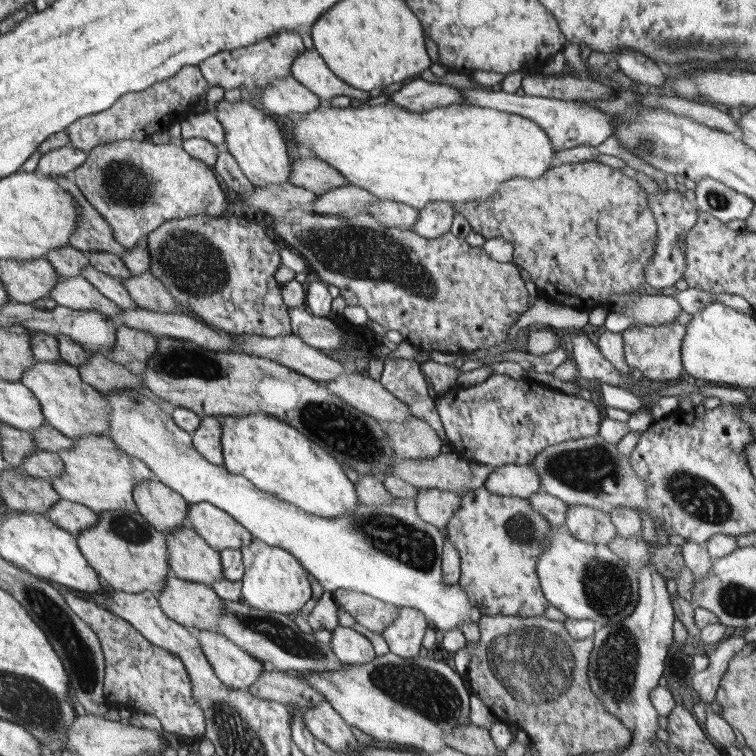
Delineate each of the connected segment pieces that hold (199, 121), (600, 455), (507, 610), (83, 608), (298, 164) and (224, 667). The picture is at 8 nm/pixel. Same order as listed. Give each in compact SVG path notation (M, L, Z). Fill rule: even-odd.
M193 112L179 124L181 124L183 142L189 140L189 138L201 138L201 140L207 140L207 142L215 144L219 150L225 146L225 128L215 118L215 114Z
M597 434L593 438L569 440L555 446L547 446L543 452L535 456L529 464L537 470L543 494L551 494L561 500L565 506L585 506L591 510L599 510L603 514L611 514L615 508L629 510L645 510L647 514L647 488L645 478L639 478L631 466L629 456L619 456L615 444L605 444L605 440Z
M487 488L467 490L461 506L447 522L447 538L459 550L459 586L469 600L479 606L481 616L521 616L535 618L551 606L541 590L535 570L539 556L547 548L551 524L543 514L531 510L527 500L499 496Z
M63 594L63 598L99 638L105 656L103 698L107 706L113 708L121 704L127 712L133 712L133 716L141 712L147 716L155 716L163 732L181 736L185 740L203 734L203 716L199 704L195 704L193 686L189 686L189 674L185 674L179 656L151 644L139 630L135 630L135 626L131 626L131 622L95 606L93 602L85 602L81 598L75 598L73 594Z
M297 154L289 182L293 186L311 190L315 194L323 194L327 190L349 184L347 178L343 174L339 174L333 166L329 166L323 160L313 158L313 156L305 156L305 154Z
M189 626L187 630L201 642L201 648L209 658L215 674L223 680L227 688L247 690L261 678L265 670L263 662L241 650L235 642L231 642L223 634L199 630L193 626Z

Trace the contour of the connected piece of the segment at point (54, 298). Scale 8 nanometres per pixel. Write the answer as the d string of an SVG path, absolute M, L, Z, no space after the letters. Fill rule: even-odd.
M65 276L59 278L51 294L47 296L51 306L63 306L71 310L93 310L99 314L109 316L111 320L117 320L121 308L101 296L83 276Z

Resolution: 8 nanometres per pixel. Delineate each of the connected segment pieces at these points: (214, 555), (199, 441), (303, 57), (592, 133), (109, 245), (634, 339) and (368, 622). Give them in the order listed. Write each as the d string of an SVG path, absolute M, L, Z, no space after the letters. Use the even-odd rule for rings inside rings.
M181 526L175 532L169 532L165 538L167 538L167 546L169 546L171 574L175 574L181 580L197 582L197 584L205 584L205 586L211 586L215 580L225 578L223 562L221 562L221 552L211 548L193 528Z
M223 416L219 418L201 418L199 428L191 434L193 436L193 446L195 450L211 464L221 466L223 464L223 450L221 450L221 422Z
M305 50L293 60L291 66L291 78L295 78L299 84L303 84L307 90L311 90L315 96L321 98L321 102L329 102L335 96L349 96L357 102L369 100L369 94L353 88L341 78L337 78L323 62L323 58L317 54L317 50Z
M459 90L463 94L463 100L467 106L481 106L481 108L491 108L491 110L501 110L507 114L517 114L523 118L529 118L541 130L549 136L555 152L567 150L567 148L577 148L577 146L599 146L603 144L611 134L613 126L617 124L615 118L609 118L603 114L599 108L581 104L581 102L567 102L567 100L557 100L557 98L537 98L537 96L517 96L517 94L507 94L507 92L485 92L485 90Z
M49 176L63 190L67 190L73 200L77 200L77 222L75 222L75 232L71 230L71 240L69 246L79 250L81 254L91 254L91 252L105 252L113 256L121 256L125 252L123 246L119 246L113 240L109 224L101 218L101 214L87 202L87 198L81 194L77 184L69 176Z
M635 324L627 330L623 330L623 358L627 368L635 368L639 370L639 376L649 382L649 384L657 384L663 386L665 380L677 380L681 376L683 364L681 364L681 342L683 336L687 334L685 330L687 326L681 324L659 324L659 326L643 326L643 324Z
M335 590L331 594L333 600L339 604L339 608L349 612L349 616L353 616L357 624L377 634L381 634L395 620L399 612L397 606L385 604L377 598L371 598L355 590Z

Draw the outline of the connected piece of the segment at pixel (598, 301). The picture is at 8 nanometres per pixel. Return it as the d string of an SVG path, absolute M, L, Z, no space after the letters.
M595 160L591 162L579 162L579 164L563 164L563 166L555 166L545 170L545 174L541 178L511 178L503 184L499 184L497 194L493 194L487 200L473 200L473 202L451 202L455 208L455 214L465 214L463 218L467 220L469 228L473 230L473 234L479 234L483 240L493 240L493 238L501 238L503 242L509 242L513 248L513 264L519 270L525 270L529 274L529 282L535 284L535 290L549 302L549 304L559 304L565 308L577 308L577 310L591 310L597 306L609 306L611 296L615 294L637 294L641 290L641 286L645 286L645 276L643 270L649 264L649 260L653 258L653 248L655 248L655 220L653 220L653 210L649 206L647 200L647 192L633 180L623 176L621 172L615 172L613 168L599 164Z

